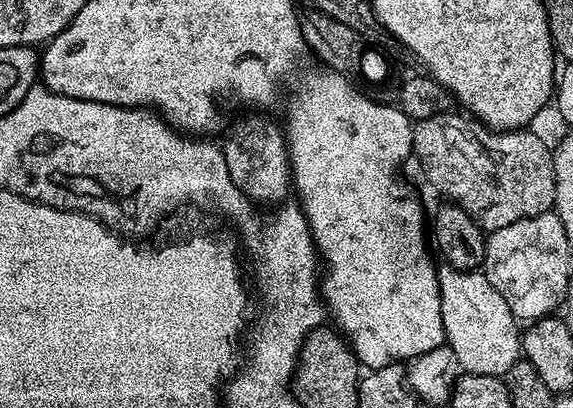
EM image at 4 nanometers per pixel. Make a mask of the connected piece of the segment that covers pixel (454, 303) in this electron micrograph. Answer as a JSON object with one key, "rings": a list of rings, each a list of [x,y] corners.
{"rings":[[[443,265],[438,273],[445,343],[457,357],[460,372],[506,376],[508,369],[521,358],[521,323],[509,305],[505,305],[505,297],[489,285],[482,270],[462,271]]]}

